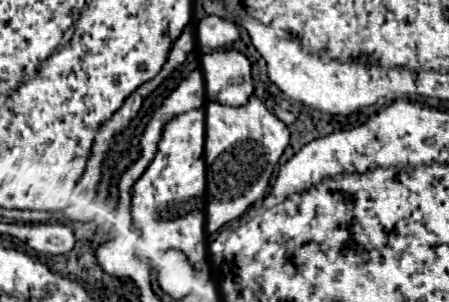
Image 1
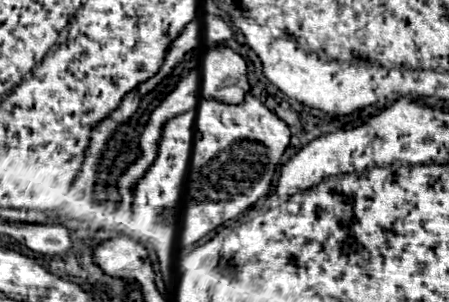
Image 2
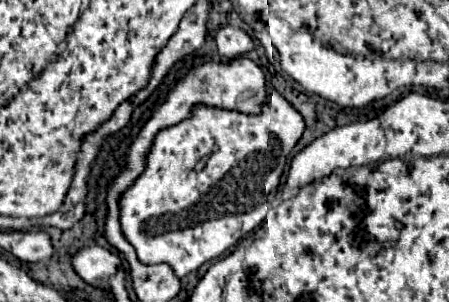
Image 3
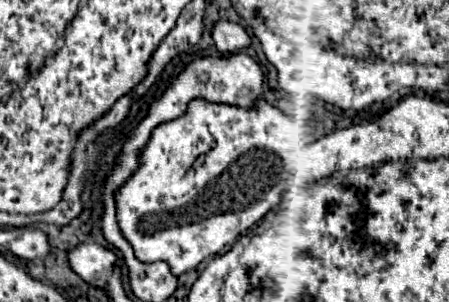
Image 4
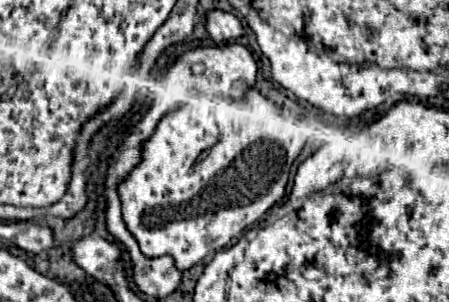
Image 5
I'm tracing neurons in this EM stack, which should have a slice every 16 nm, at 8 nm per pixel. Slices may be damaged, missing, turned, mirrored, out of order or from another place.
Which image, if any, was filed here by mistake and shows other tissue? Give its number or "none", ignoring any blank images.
none

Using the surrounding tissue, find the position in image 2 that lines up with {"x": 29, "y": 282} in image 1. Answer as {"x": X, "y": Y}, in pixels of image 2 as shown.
{"x": 28, "y": 283}

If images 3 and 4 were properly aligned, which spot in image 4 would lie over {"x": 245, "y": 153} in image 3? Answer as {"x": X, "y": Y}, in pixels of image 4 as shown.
{"x": 244, "y": 150}

